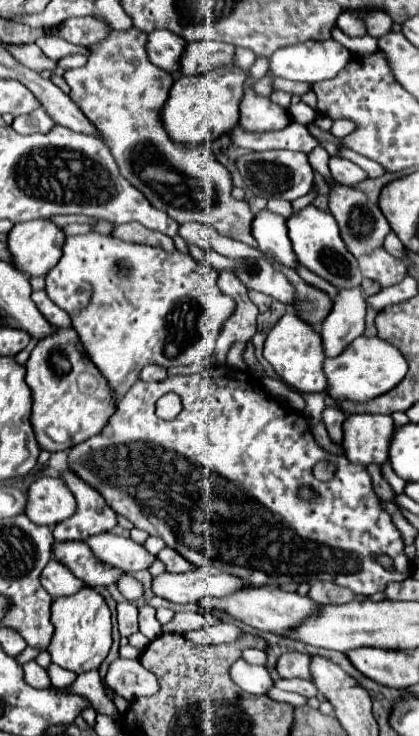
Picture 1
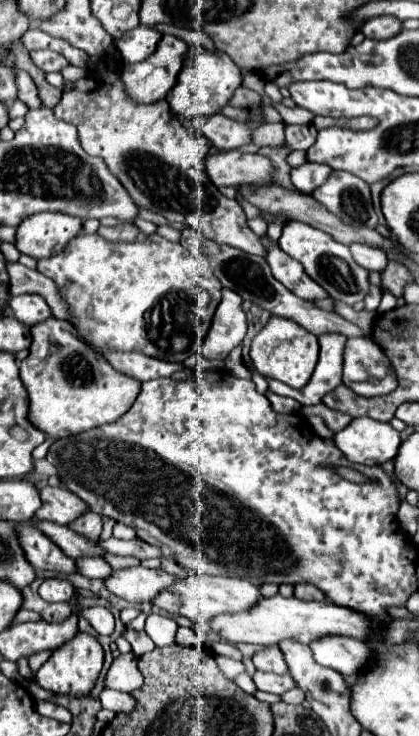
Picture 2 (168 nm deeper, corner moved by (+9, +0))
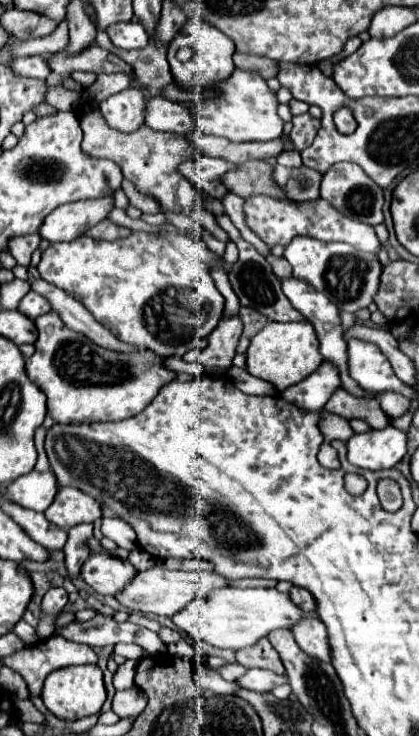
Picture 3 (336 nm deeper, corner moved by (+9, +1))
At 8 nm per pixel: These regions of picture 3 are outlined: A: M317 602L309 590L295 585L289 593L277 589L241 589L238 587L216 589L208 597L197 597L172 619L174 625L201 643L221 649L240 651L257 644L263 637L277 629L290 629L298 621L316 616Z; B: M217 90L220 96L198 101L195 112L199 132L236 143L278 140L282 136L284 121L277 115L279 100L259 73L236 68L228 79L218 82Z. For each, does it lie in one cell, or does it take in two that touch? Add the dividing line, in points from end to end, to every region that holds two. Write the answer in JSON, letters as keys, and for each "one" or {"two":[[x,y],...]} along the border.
{"A":{"two":[[288,593],[291,599],[303,609],[315,612]]},"B":"one"}

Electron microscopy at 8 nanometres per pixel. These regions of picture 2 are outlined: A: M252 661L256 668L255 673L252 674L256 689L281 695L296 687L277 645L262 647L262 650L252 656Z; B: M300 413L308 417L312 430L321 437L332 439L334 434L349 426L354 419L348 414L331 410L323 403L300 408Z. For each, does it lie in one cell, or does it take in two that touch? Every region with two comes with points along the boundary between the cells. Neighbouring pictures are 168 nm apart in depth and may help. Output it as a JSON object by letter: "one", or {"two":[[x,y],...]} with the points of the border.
{"A":{"two":[[256,671],[260,670],[279,674],[287,673]]},"B":{"two":[[307,416],[318,415],[335,432]]}}

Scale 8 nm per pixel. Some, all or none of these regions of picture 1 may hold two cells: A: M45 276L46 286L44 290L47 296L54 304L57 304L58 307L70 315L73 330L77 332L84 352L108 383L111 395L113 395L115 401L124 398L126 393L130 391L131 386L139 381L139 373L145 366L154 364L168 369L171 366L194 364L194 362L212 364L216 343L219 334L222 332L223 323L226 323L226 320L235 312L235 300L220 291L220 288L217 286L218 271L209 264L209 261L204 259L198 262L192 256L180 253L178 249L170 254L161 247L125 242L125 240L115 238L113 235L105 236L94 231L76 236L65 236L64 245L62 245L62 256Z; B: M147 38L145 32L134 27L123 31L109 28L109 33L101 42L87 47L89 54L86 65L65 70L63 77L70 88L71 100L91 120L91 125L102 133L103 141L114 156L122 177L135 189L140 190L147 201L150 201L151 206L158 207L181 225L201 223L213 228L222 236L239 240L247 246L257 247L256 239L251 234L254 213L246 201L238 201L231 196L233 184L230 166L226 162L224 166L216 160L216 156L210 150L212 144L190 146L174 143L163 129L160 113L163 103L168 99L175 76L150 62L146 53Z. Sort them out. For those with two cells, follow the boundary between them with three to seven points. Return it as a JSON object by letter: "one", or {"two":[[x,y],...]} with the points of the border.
{"A":"one","B":"one"}

